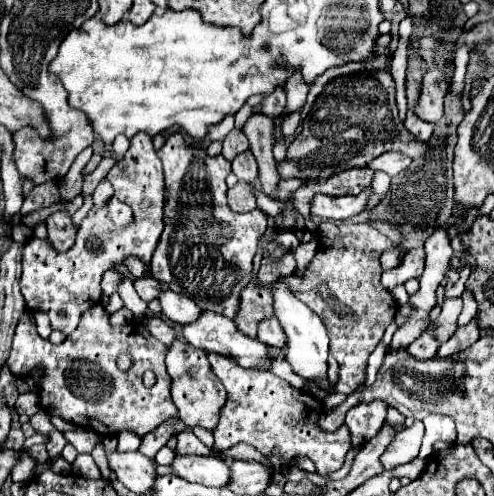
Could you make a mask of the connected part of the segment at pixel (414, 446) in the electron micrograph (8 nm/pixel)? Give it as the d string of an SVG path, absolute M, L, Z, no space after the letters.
M415 420L411 427L403 427L393 437L387 451L383 453L381 461L383 461L385 471L391 471L399 465L405 465L405 463L413 461L419 455L421 439L423 439L423 423L420 420Z

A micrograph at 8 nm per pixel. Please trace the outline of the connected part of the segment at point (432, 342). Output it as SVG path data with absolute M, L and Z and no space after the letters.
M429 327L415 343L411 343L411 347L407 347L407 353L413 355L415 359L431 359L435 357L439 347L439 341L433 337L433 327Z

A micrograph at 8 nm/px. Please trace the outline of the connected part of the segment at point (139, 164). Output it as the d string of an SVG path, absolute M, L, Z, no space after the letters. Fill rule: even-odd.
M137 133L131 139L131 147L107 173L115 197L133 209L135 227L111 227L105 207L91 210L79 225L77 243L67 253L59 253L51 247L47 239L29 237L23 249L23 275L19 281L21 295L25 299L25 309L31 313L43 311L49 315L51 329L65 335L75 331L83 311L101 301L101 277L107 269L123 265L123 259L135 255L143 263L151 261L159 235L163 231L163 205L165 205L165 181L161 161L153 149L153 139L145 133ZM65 311L65 317L57 315Z

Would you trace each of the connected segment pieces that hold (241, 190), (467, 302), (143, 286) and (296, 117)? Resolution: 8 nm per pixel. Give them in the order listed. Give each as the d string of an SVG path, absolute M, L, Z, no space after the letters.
M237 181L235 187L231 187L227 191L227 201L229 201L229 207L237 213L245 213L245 211L253 211L257 207L257 201L255 201L255 191L249 183L245 181Z
M465 289L462 294L463 309L458 317L458 326L468 324L476 315L478 306L477 303L468 289Z
M145 277L145 279L137 279L135 281L135 291L139 293L139 297L143 299L143 301L153 301L153 299L157 299L159 297L159 293L163 291L163 283L159 283L155 277Z
M291 113L285 117L283 121L283 135L293 135L297 131L297 125L301 121L301 115L299 113Z

